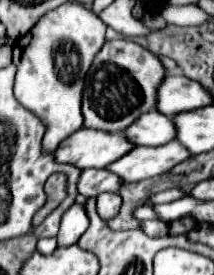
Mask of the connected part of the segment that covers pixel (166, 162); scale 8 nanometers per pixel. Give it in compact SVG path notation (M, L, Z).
M170 141L160 147L134 147L128 155L118 159L118 163L110 163L110 171L120 175L124 181L144 181L152 179L154 175L164 175L170 167L182 163L192 153L182 147L178 141Z

